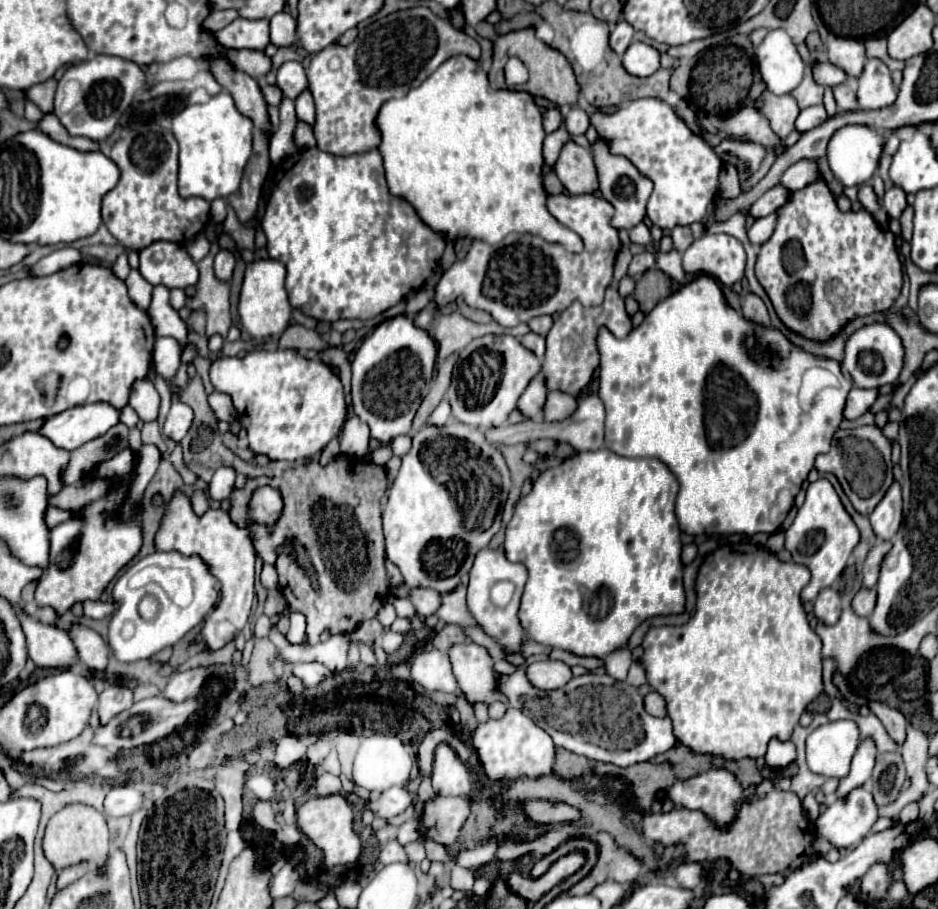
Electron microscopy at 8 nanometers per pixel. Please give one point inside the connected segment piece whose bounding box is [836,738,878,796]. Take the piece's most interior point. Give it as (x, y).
(862, 764)

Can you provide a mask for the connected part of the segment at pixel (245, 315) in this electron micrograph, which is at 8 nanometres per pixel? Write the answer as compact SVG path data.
M256 260L246 266L238 310L240 310L240 322L252 338L260 340L282 334L292 324L292 306L284 282L286 282L286 268L282 266L282 262Z

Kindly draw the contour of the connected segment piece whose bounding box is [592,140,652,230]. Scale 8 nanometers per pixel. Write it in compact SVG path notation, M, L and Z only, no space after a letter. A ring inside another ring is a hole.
M598 140L594 146L592 146L592 156L594 156L594 162L596 162L596 168L598 168L598 180L600 180L600 192L602 196L614 206L616 214L612 218L612 226L616 230L630 230L634 228L636 224L640 224L646 216L646 202L652 194L652 182L648 178L644 178L642 174L638 174L638 170L634 168L634 164L624 158L624 156L614 156L610 154L608 146Z

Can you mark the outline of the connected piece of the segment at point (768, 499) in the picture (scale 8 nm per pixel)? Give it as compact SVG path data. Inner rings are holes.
M702 274L702 278L696 278L694 282L686 284L684 288L680 288L678 292L674 292L670 298L662 300L650 314L646 314L644 322L634 328L626 338L614 338L608 330L600 330L598 334L598 350L600 350L600 388L598 388L598 396L602 398L604 406L606 406L606 448L620 454L620 456L628 456L628 458L658 458L662 460L670 472L678 478L680 490L678 490L678 498L676 498L676 518L680 522L682 532L692 534L692 536L700 536L700 534L746 534L746 536L754 536L758 532L764 534L772 534L780 528L780 524L784 522L784 518L788 516L790 508L794 506L794 496L796 492L800 492L802 482L808 478L808 472L812 470L816 456L830 452L830 442L834 432L838 430L840 422L842 422L842 408L846 398L844 396L836 396L834 402L818 402L816 406L812 406L810 410L804 410L798 402L798 390L800 390L800 382L802 382L802 374L812 368L812 366L822 366L826 370L830 370L838 380L840 380L840 388L844 392L848 392L852 388L852 384L848 380L844 380L840 364L834 360L820 360L814 358L812 354L806 354L802 350L798 350L796 346L792 346L778 330L772 328L762 328L746 318L742 318L742 314L738 314L734 308L730 308L724 300L724 294L720 290L720 286L716 284L714 278L706 278L706 274ZM754 336L758 344L774 344L772 354L768 358L752 358L746 350L746 338Z

